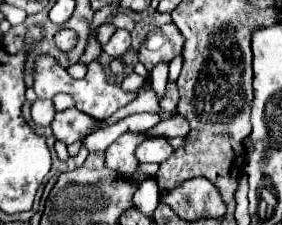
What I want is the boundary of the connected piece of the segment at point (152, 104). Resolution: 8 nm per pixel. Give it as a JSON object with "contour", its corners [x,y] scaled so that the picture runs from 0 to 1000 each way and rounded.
{"contour":[[[535,338],[514,347],[514,364],[528,364],[528,400],[500,409],[500,427],[486,427],[472,453],[457,453],[450,471],[426,480],[408,507],[397,507],[387,524],[362,538],[355,569],[379,569],[394,551],[408,551],[422,533],[496,498],[543,498],[543,507],[564,507],[564,516],[585,516],[571,471],[564,471],[564,444],[557,444],[557,418],[550,400],[535,391]]]}

